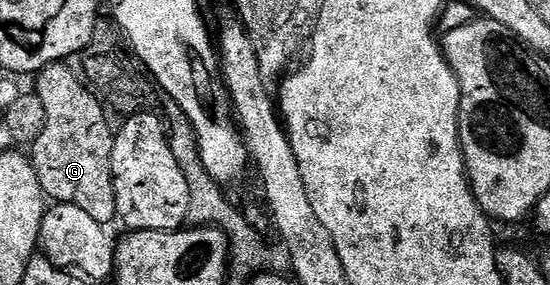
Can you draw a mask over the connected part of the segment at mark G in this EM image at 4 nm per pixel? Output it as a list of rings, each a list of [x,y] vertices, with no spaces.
[[[66,64],[45,66],[36,75],[36,93],[40,104],[44,104],[46,123],[44,132],[40,132],[40,140],[36,140],[32,147],[32,161],[42,193],[51,203],[76,205],[81,211],[88,212],[93,220],[108,224],[118,218],[110,167],[115,131],[106,123],[107,111],[103,103],[68,67]]]

